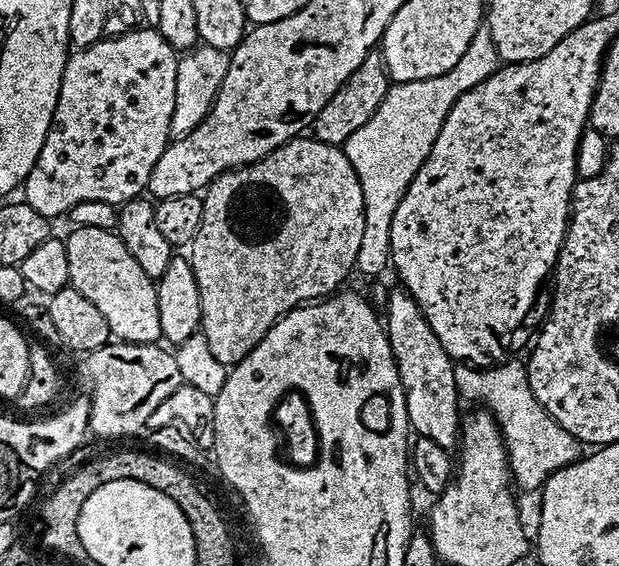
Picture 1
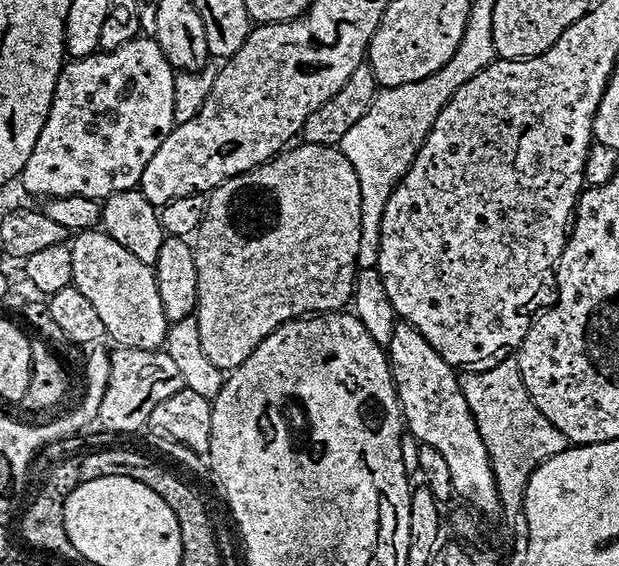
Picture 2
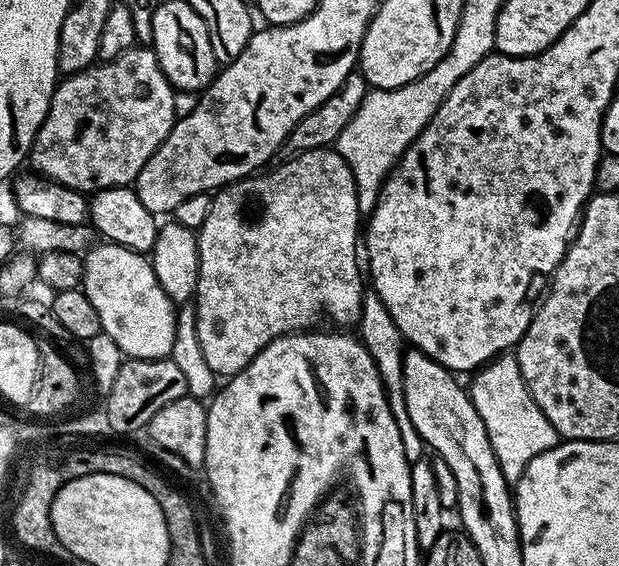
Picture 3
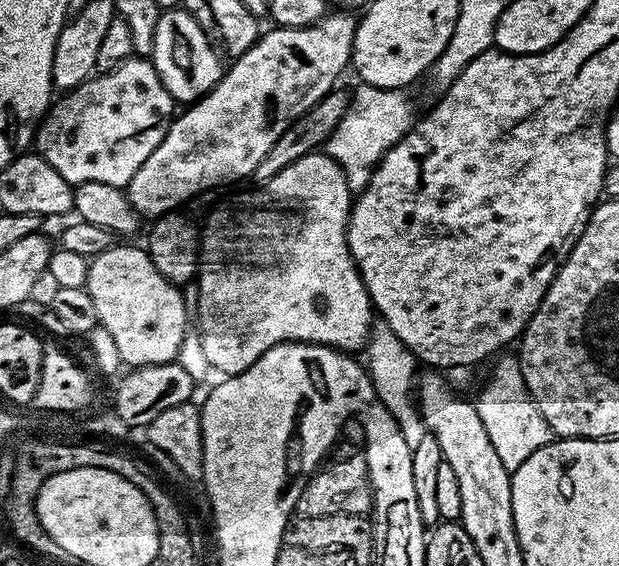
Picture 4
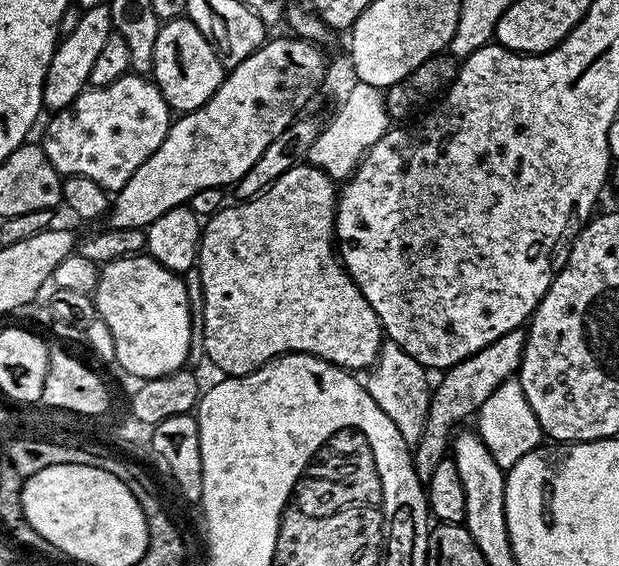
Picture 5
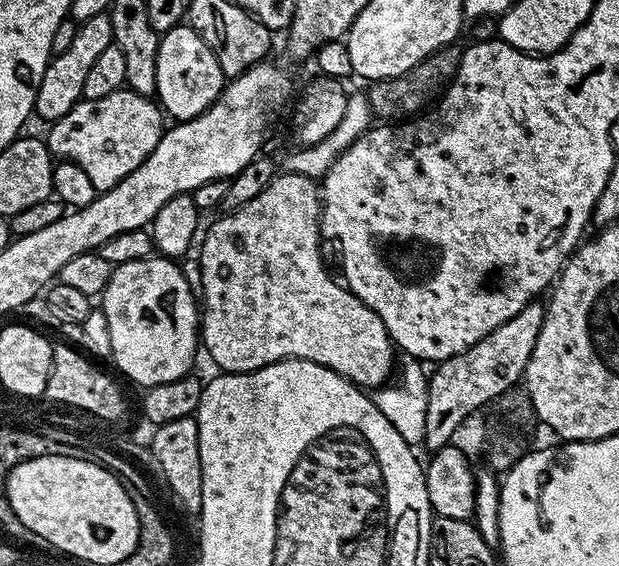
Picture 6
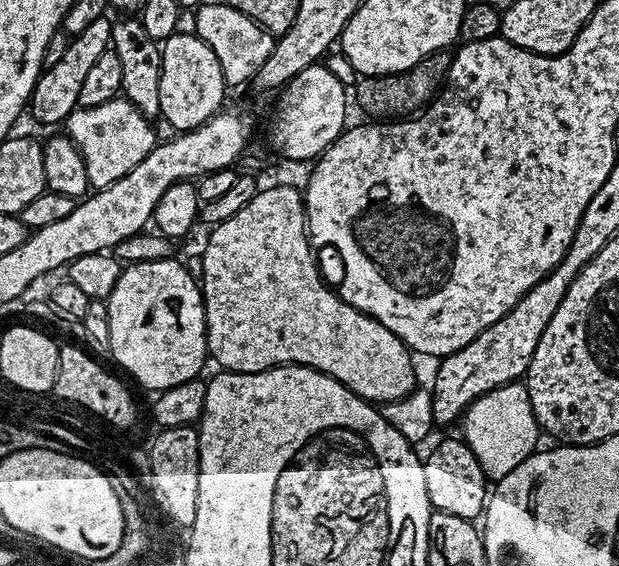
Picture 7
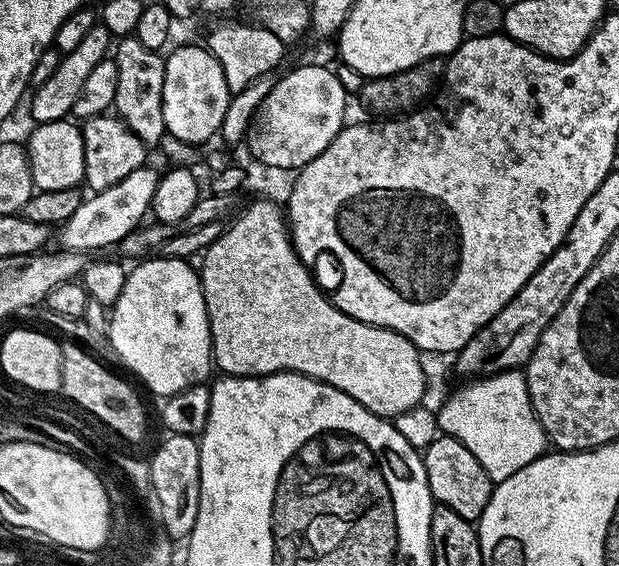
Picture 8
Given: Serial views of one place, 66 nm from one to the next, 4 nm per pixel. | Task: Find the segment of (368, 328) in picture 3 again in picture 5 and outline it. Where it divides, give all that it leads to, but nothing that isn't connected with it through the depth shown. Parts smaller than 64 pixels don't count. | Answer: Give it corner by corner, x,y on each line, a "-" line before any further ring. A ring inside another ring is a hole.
387,339
381,343
376,363
369,371
364,385
374,402
381,406
383,412
398,428
398,432
410,448
421,440
422,430
428,424
429,402
431,400
431,379
428,380
427,369
397,343

